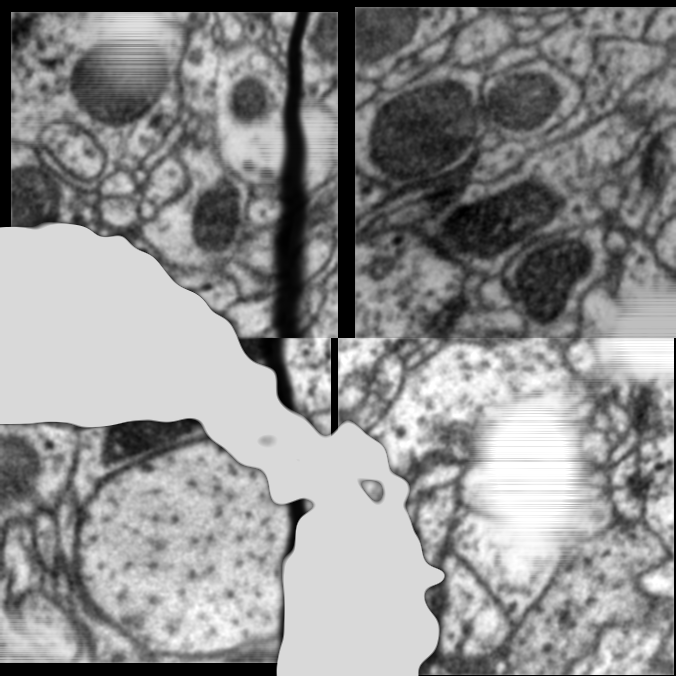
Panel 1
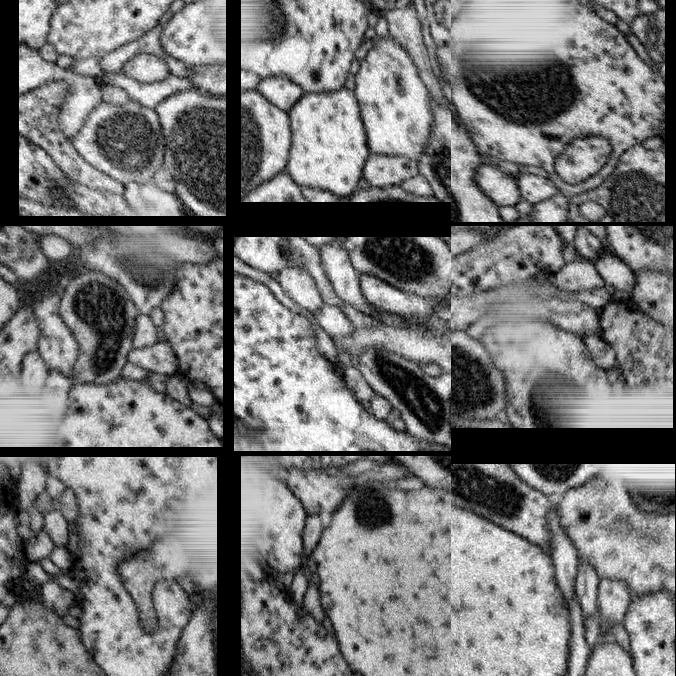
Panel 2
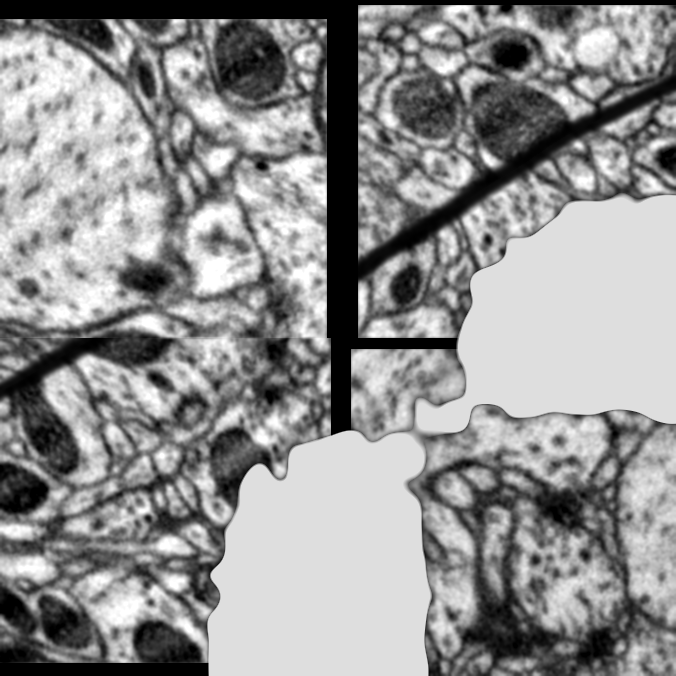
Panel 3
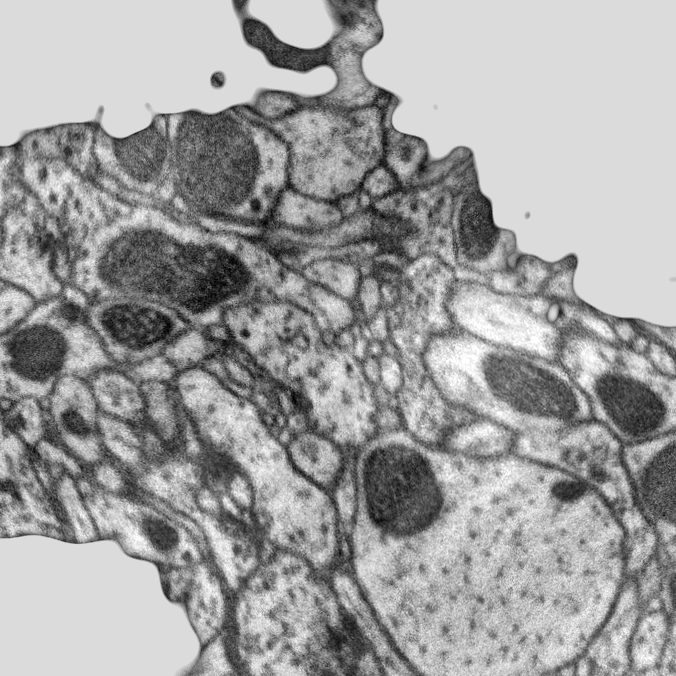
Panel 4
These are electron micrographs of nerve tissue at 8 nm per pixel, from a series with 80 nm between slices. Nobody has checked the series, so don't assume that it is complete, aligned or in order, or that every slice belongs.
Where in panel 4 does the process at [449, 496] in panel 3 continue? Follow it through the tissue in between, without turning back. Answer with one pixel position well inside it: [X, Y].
[123, 527]

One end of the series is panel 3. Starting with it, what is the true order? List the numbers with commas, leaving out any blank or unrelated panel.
3, 2, 1, 4

